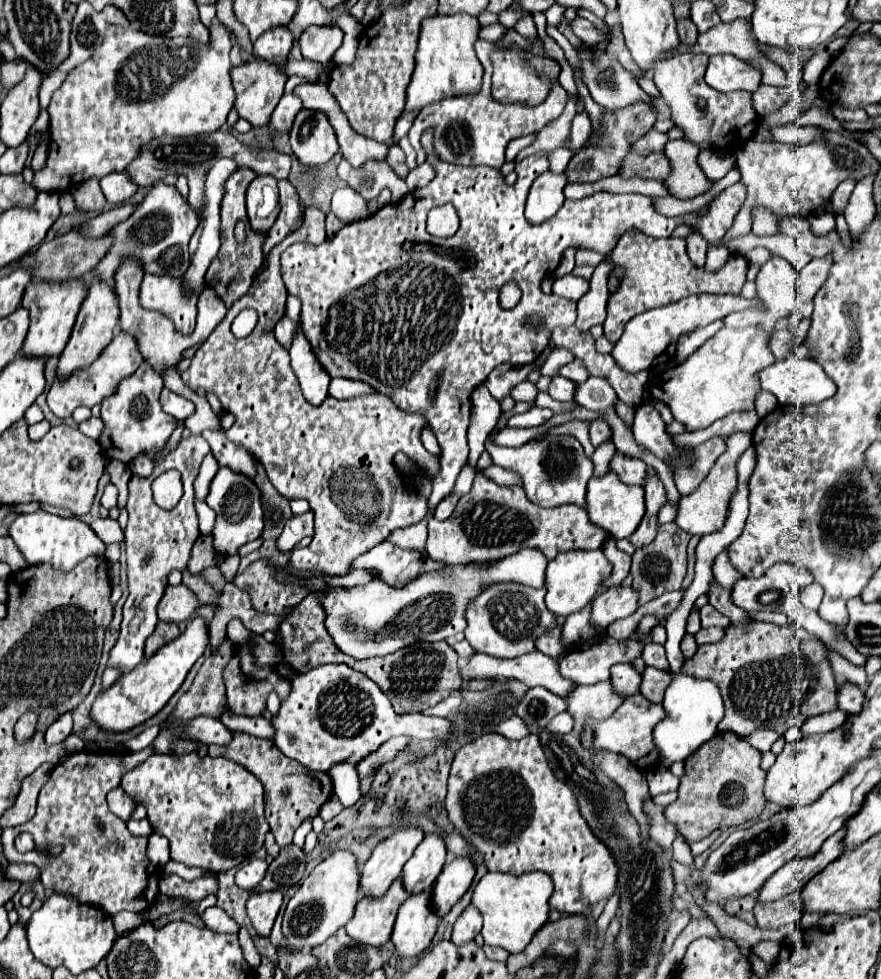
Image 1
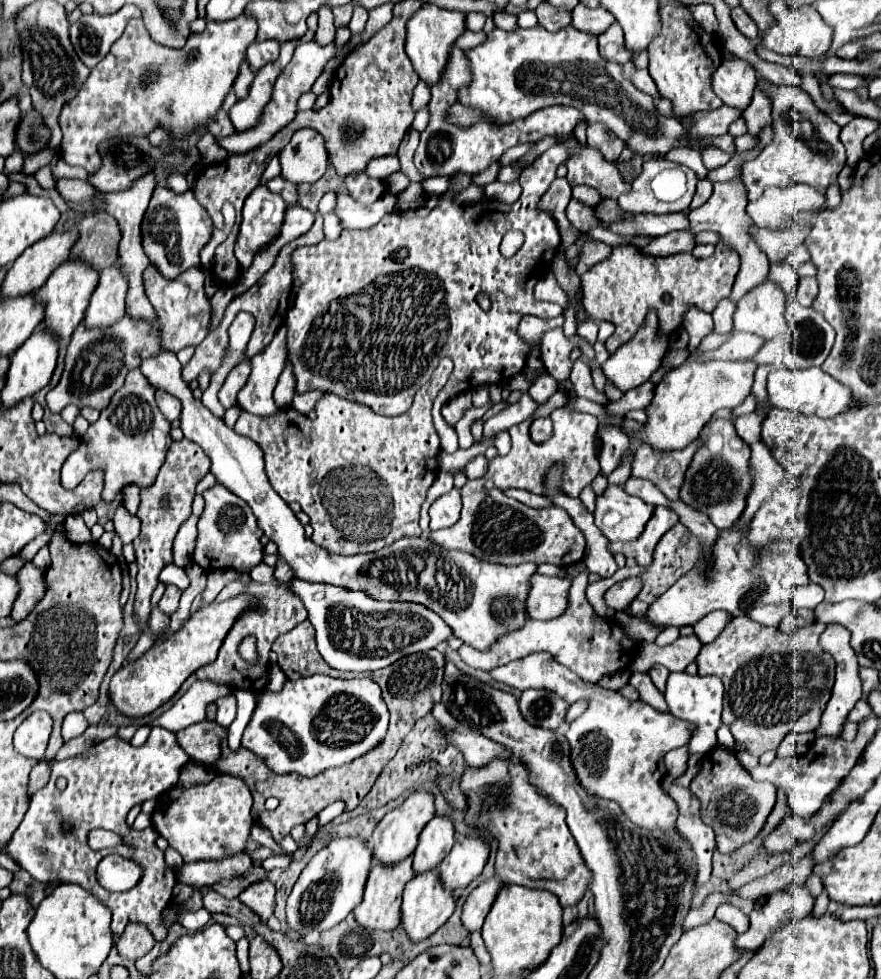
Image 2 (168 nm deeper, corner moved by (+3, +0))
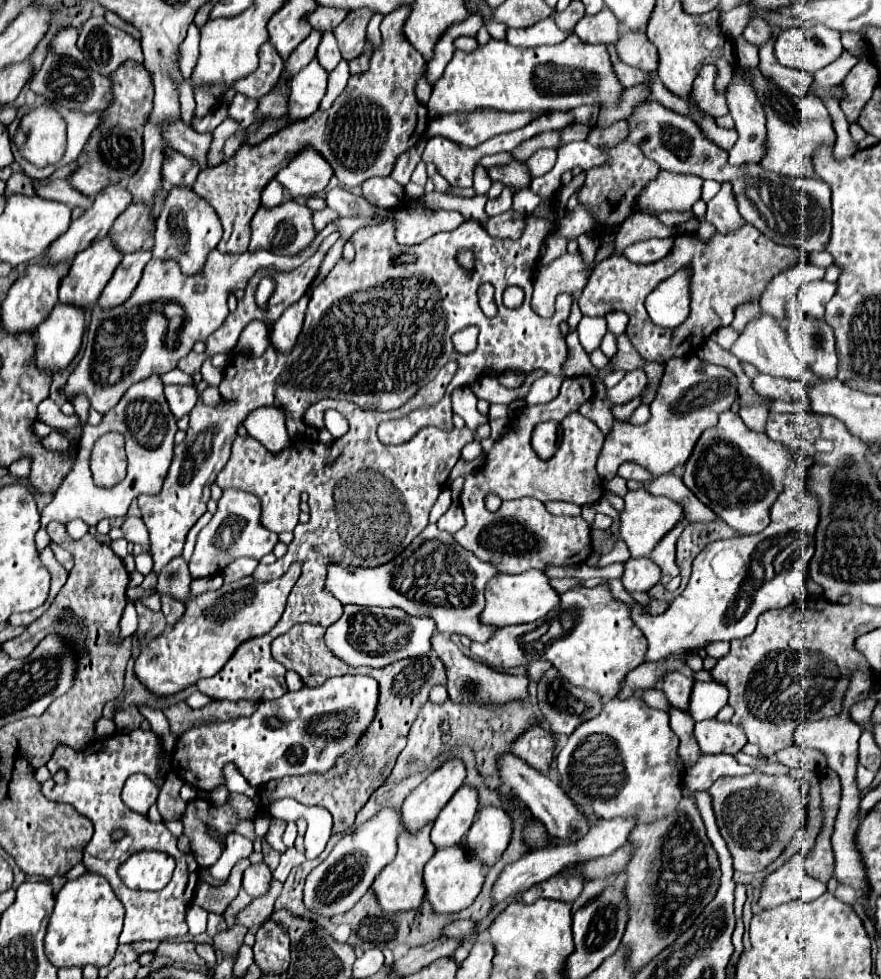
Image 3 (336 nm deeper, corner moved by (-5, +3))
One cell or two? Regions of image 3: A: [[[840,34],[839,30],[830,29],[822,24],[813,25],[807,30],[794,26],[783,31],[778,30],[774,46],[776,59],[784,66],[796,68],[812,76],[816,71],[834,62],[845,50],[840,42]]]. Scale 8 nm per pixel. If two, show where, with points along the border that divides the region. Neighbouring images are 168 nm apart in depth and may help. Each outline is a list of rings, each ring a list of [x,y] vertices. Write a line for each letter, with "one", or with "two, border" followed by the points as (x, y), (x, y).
A: one

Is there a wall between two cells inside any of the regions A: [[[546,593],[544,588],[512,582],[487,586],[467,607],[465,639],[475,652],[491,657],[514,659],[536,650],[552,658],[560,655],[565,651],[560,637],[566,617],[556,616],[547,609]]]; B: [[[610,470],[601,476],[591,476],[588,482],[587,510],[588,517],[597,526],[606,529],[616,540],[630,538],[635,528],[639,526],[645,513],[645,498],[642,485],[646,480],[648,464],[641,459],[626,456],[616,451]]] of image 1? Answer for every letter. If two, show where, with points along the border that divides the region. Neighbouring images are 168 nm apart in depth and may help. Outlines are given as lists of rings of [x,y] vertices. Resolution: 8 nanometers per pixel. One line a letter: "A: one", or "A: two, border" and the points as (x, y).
A: two, border (557, 616), (557, 626), (544, 632), (534, 642), (536, 649)
B: two, border (609, 470), (612, 470), (624, 483), (639, 484), (641, 486)

